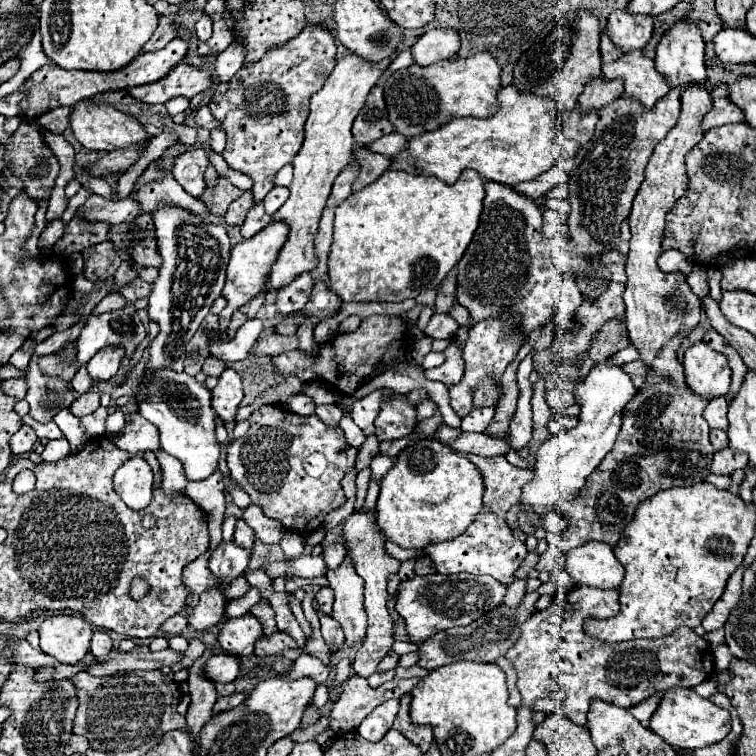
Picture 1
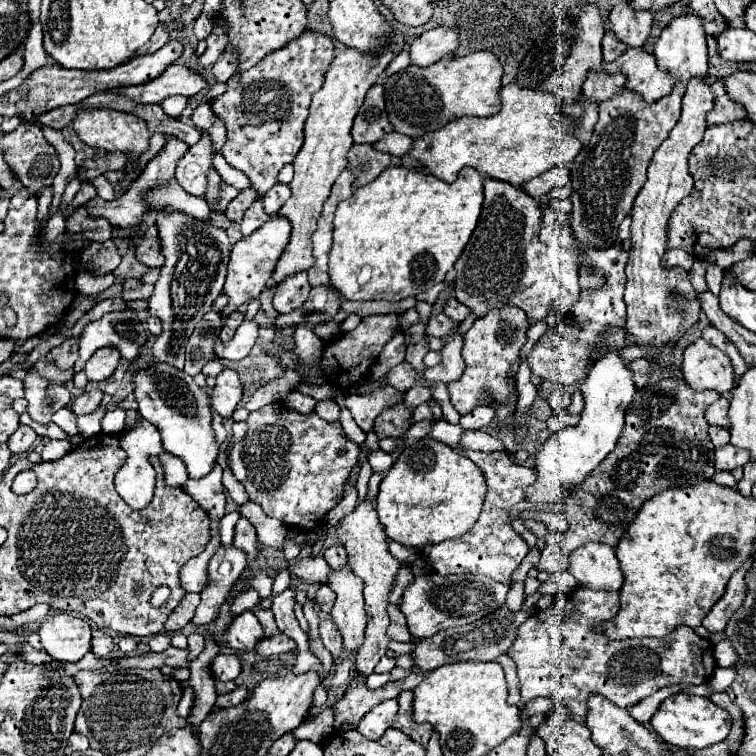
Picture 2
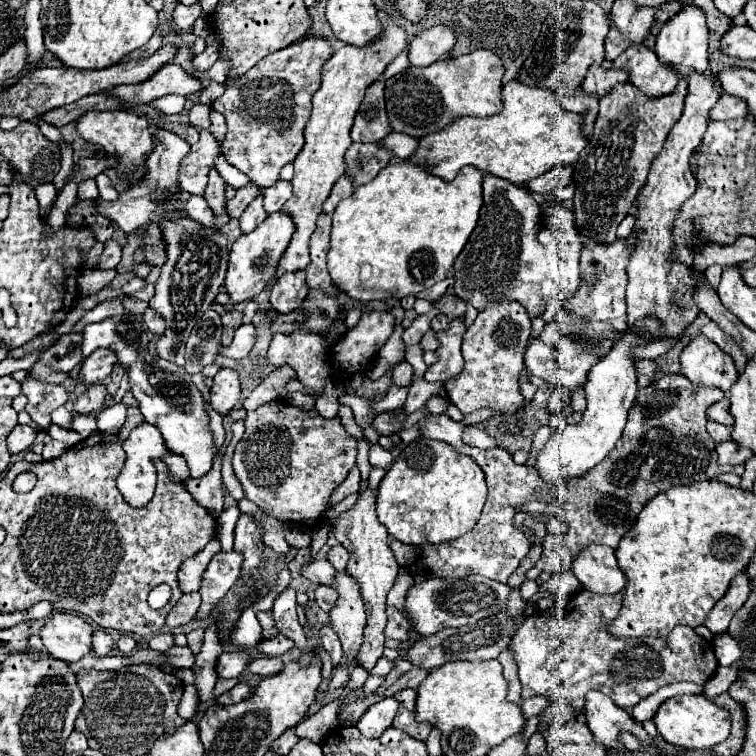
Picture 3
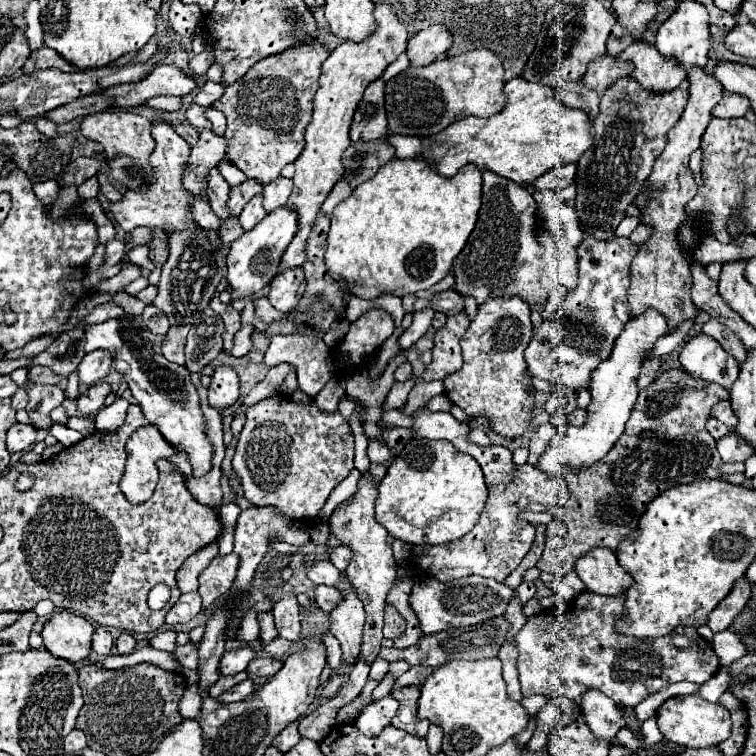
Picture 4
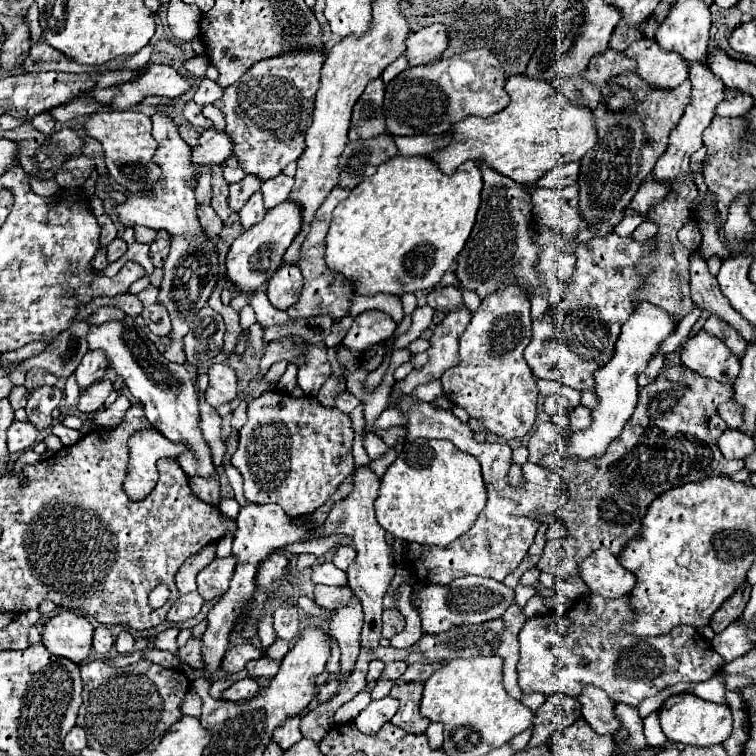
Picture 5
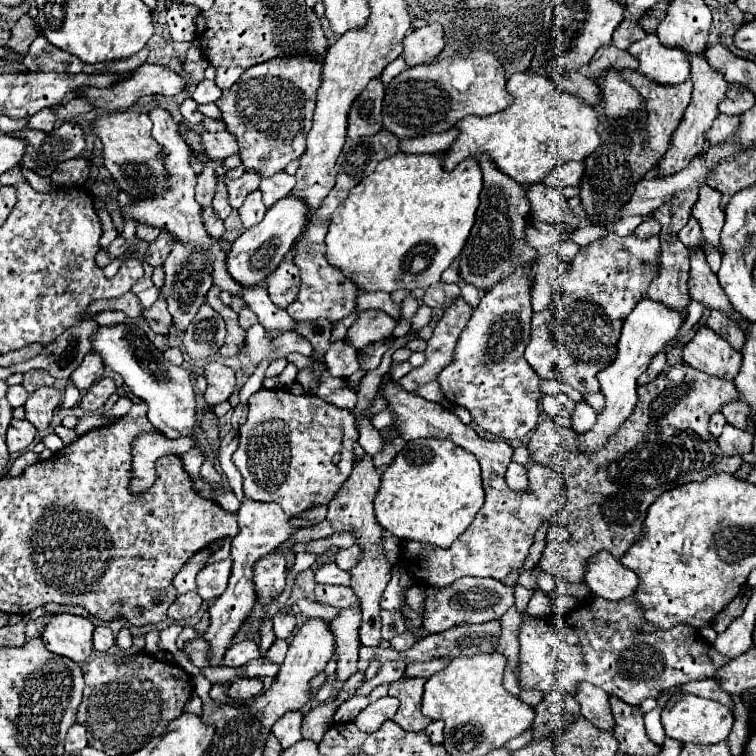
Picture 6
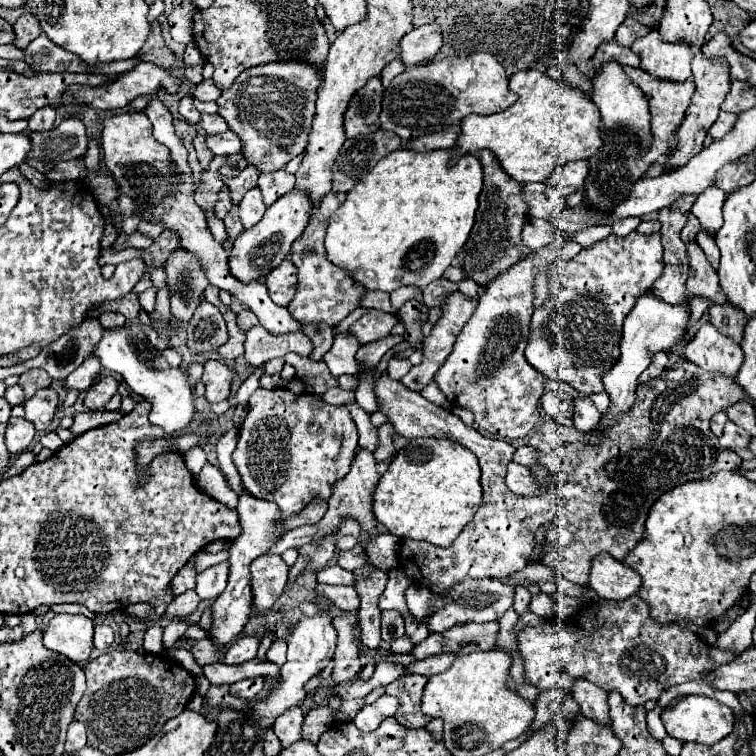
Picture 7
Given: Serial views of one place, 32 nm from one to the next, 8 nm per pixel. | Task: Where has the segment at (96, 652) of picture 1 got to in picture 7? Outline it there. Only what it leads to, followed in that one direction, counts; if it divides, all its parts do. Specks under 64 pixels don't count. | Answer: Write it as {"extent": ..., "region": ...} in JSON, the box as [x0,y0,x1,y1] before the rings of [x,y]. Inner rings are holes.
{"extent":[94,624,114,652],"region":[[[98,624],[94,628],[94,648],[100,650],[100,652],[106,652],[112,644],[114,644],[114,632],[112,632],[112,628]]]}

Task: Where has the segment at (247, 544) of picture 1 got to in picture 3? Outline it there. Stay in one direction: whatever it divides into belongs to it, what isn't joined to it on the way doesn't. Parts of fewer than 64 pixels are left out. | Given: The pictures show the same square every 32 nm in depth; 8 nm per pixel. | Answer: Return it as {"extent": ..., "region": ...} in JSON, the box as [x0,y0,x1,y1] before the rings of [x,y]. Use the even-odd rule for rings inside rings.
{"extent":[234,514,264,582],"region":[[[242,514],[238,518],[238,524],[236,524],[234,532],[236,532],[236,536],[234,536],[234,548],[244,554],[244,566],[242,566],[240,580],[248,582],[252,570],[258,566],[260,556],[264,552],[262,530],[260,530],[260,524],[252,520],[252,516]]]}

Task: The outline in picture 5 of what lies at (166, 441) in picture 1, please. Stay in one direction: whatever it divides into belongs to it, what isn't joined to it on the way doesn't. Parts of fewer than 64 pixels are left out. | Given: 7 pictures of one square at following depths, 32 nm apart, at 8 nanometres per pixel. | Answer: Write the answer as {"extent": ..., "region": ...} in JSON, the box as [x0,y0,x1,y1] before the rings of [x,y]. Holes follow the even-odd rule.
{"extent":[88,316,214,476],"region":[[[126,316],[118,322],[106,322],[100,326],[90,326],[88,332],[88,350],[104,350],[108,354],[110,366],[124,378],[132,396],[144,406],[146,418],[150,424],[160,430],[172,442],[184,442],[188,450],[196,456],[198,476],[210,476],[214,472],[210,446],[200,430],[200,410],[198,410],[198,392],[192,382],[192,374],[186,366],[168,362],[154,344],[150,344],[148,328],[138,318]]]}

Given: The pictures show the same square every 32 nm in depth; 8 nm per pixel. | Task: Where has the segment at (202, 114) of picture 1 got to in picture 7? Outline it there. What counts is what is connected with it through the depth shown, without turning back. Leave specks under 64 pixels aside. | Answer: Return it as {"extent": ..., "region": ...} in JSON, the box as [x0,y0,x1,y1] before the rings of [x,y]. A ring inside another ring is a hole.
{"extent":[178,96,200,124],"region":[[[186,96],[186,98],[180,100],[180,108],[178,108],[178,112],[180,112],[182,118],[188,120],[190,124],[198,124],[198,120],[200,120],[200,112],[194,108],[194,100],[192,100],[190,96]]]}

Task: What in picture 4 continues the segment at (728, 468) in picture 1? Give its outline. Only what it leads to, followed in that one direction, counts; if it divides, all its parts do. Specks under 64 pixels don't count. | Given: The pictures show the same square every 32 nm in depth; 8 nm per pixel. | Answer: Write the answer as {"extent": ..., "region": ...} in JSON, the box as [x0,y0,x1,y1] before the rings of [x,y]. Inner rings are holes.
{"extent":[716,434,754,462],"region":[[[728,434],[726,438],[718,440],[716,448],[720,452],[720,458],[726,462],[744,462],[754,454],[754,448],[734,434]]]}

